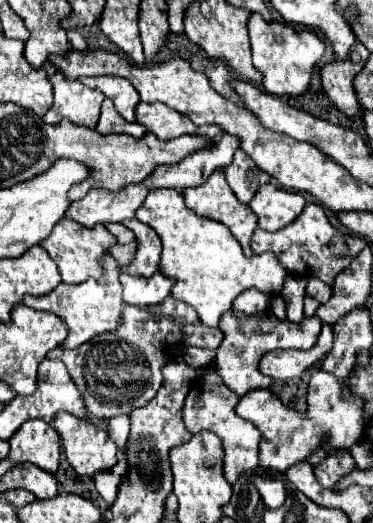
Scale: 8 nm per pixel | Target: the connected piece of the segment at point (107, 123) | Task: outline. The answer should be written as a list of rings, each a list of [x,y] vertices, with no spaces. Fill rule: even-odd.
[[[104,99],[102,103],[102,113],[100,113],[100,121],[98,121],[98,127],[96,131],[100,135],[110,135],[110,133],[126,133],[126,135],[132,135],[132,137],[142,137],[142,131],[146,131],[140,123],[128,123],[124,121],[116,109],[114,109],[114,103],[110,99]]]

